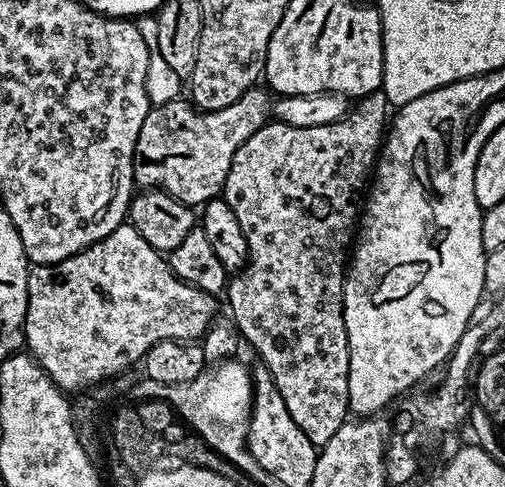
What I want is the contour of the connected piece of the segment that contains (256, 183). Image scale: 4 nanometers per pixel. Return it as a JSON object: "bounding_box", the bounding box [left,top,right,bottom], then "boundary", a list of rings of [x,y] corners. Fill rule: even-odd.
{"bounding_box":[223,90,391,449],"boundary":[[[384,90],[372,91],[364,96],[357,108],[350,110],[344,117],[327,125],[315,125],[314,127],[296,127],[286,123],[270,121],[260,127],[254,135],[247,137],[243,145],[235,153],[231,161],[231,169],[225,178],[223,198],[227,205],[231,205],[235,217],[239,217],[239,229],[243,229],[243,237],[247,237],[249,246],[249,261],[247,266],[236,272],[228,280],[227,296],[229,295],[229,311],[232,322],[235,324],[240,338],[250,343],[257,350],[260,362],[269,370],[275,381],[275,389],[283,397],[287,404],[287,413],[295,420],[295,425],[307,433],[307,437],[313,442],[313,446],[320,449],[324,443],[331,441],[335,433],[350,418],[349,410],[349,342],[347,341],[347,325],[343,317],[343,297],[345,296],[345,272],[347,270],[347,252],[355,239],[355,228],[359,223],[359,212],[363,207],[363,196],[367,191],[367,184],[375,171],[375,164],[379,158],[379,152],[383,146],[383,136],[387,131],[387,116],[391,111],[389,98]]]}

